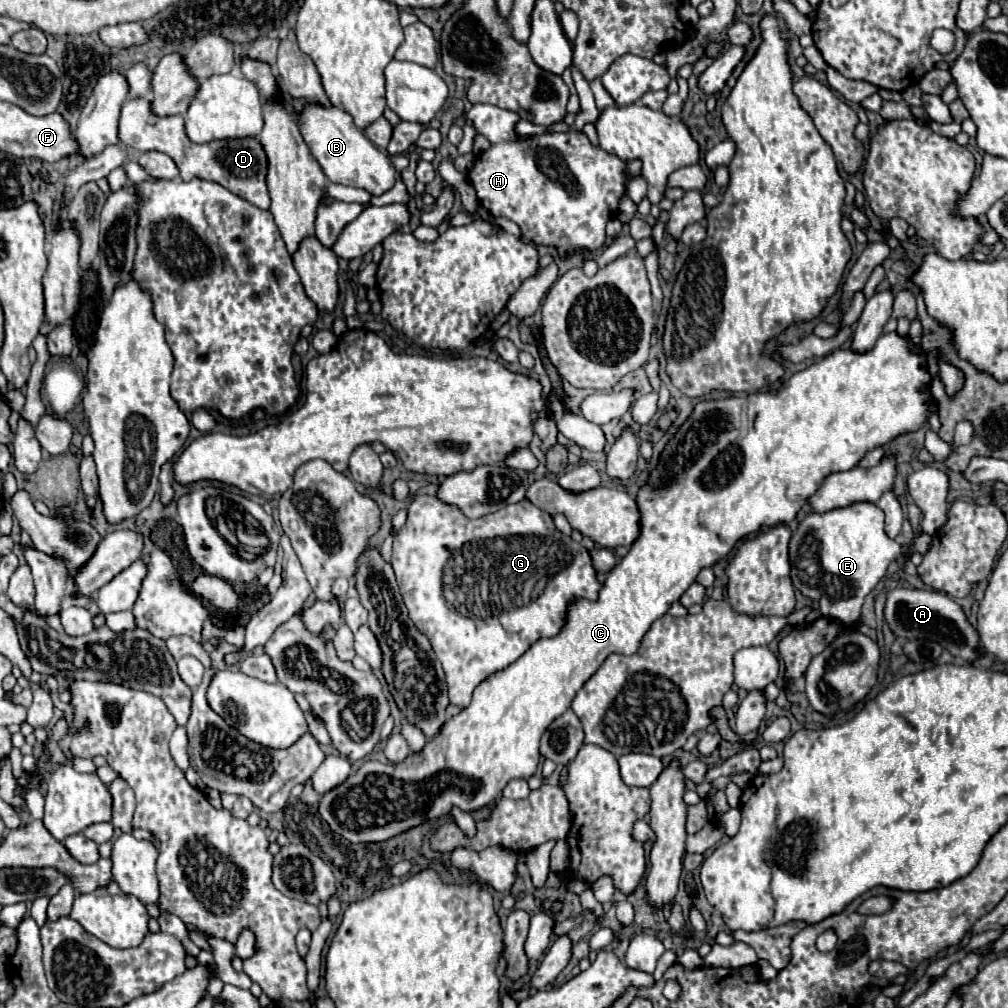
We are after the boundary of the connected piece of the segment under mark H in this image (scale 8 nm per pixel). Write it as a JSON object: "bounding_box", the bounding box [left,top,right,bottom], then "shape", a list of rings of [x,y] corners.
{"bounding_box":[466,104,640,252],"shape":[[[474,104],[472,110],[466,114],[466,118],[472,120],[476,132],[490,142],[490,148],[476,158],[474,168],[468,172],[468,178],[476,188],[480,204],[492,216],[504,216],[516,222],[526,240],[544,246],[556,246],[560,252],[570,252],[578,248],[596,250],[604,244],[606,240],[604,226],[616,214],[618,200],[626,192],[626,170],[630,170],[634,176],[640,174],[640,162],[628,164],[604,152],[602,148],[592,146],[584,132],[570,130],[570,132],[542,134],[520,140],[520,136],[514,130],[518,124],[518,114],[502,110],[492,104]]]}

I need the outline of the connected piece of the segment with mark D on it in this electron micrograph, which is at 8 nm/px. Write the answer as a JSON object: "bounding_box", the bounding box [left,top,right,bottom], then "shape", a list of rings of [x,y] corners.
{"bounding_box":[120,98,268,210],"shape":[[[144,98],[126,100],[120,114],[120,142],[126,146],[140,150],[140,152],[164,152],[168,154],[178,170],[182,170],[182,180],[192,178],[204,178],[218,182],[232,194],[240,196],[242,200],[268,210],[268,186],[266,186],[266,174],[268,174],[268,158],[264,156],[264,146],[258,138],[232,138],[232,140],[214,140],[208,144],[194,144],[188,140],[184,132],[184,120],[182,116],[154,116],[150,112],[150,102]]]}

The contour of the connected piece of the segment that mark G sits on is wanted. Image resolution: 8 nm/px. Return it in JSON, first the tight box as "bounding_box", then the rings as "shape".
{"bounding_box":[392,496,600,708],"shape":[[[416,496],[412,500],[412,504],[408,506],[408,520],[406,524],[396,532],[394,536],[394,552],[392,552],[392,568],[396,572],[396,580],[404,598],[404,604],[408,608],[410,618],[414,620],[414,624],[418,626],[418,630],[422,634],[426,634],[432,642],[432,648],[436,650],[436,656],[440,658],[444,672],[446,672],[446,680],[448,680],[448,694],[450,694],[450,702],[456,704],[458,708],[466,708],[472,702],[472,692],[476,690],[476,686],[480,682],[484,682],[490,674],[496,674],[504,668],[508,668],[510,664],[514,664],[534,642],[542,640],[542,638],[552,638],[558,636],[564,630],[566,624],[566,616],[568,616],[568,608],[574,600],[578,598],[586,598],[586,600],[598,600],[598,592],[600,592],[600,582],[596,580],[596,570],[592,566],[590,554],[588,550],[574,542],[570,536],[564,536],[552,522],[552,516],[540,508],[536,508],[530,500],[522,500],[518,504],[508,504],[498,512],[492,512],[488,516],[480,516],[476,520],[464,516],[464,512],[460,512],[460,508],[456,508],[454,504],[444,504],[438,496]]]}

